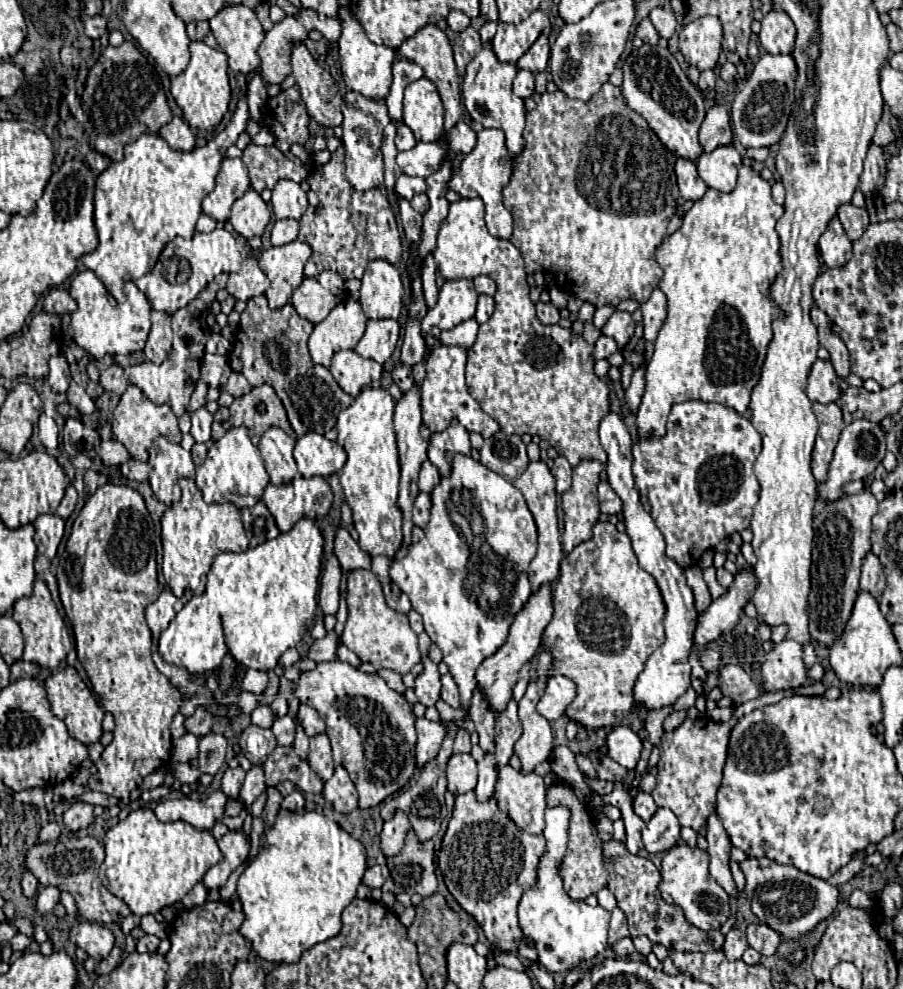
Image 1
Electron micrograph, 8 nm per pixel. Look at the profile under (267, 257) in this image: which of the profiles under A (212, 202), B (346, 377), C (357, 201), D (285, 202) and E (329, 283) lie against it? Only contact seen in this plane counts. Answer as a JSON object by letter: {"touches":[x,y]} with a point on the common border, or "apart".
{"A":"apart","B":"apart","C":{"touches":[309,256]},"D":"apart","E":{"touches":[295,289]}}

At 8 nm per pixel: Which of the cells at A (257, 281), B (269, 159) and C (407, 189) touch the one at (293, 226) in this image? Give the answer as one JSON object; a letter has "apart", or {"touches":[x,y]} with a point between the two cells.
{"A":"apart","B":"apart","C":"apart"}

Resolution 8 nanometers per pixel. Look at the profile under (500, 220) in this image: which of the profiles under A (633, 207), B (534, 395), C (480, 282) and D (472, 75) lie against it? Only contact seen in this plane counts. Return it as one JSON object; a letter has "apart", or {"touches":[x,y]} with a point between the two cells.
{"A":{"touches":[503,200]},"B":{"touches":[484,217]},"C":"apart","D":{"touches":[504,138]}}

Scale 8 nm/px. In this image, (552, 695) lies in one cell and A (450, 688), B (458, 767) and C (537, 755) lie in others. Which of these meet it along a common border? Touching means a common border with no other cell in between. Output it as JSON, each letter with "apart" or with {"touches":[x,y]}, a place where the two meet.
{"A":"apart","B":"apart","C":{"touches":[539,700]}}

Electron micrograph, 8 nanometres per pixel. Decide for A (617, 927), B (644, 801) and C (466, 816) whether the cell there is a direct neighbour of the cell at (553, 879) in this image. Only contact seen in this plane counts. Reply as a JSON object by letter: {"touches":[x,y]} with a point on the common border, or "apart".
{"A":{"touches":[608,930]},"B":"apart","C":{"touches":[531,888]}}

